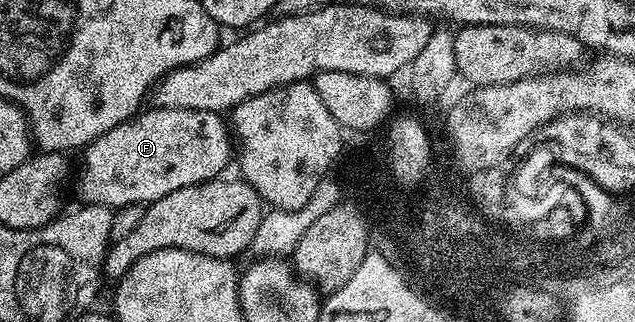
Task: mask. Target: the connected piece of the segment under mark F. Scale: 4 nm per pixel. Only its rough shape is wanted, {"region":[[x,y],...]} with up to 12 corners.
{"region":[[149,106],[84,145],[80,203],[218,179],[220,112]]}

